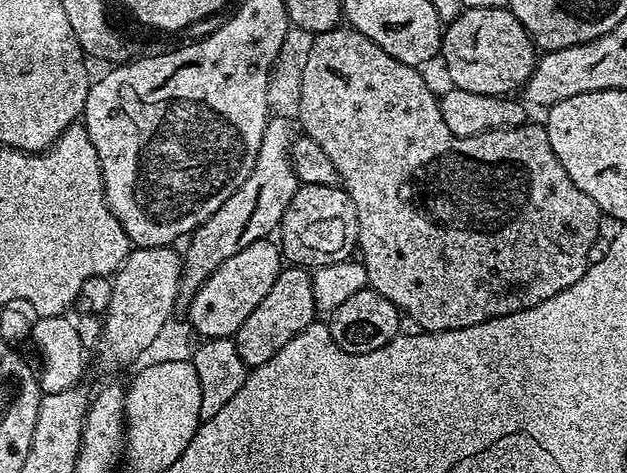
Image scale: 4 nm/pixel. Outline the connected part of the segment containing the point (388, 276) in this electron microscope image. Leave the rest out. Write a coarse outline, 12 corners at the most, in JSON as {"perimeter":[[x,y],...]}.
{"perimeter":[[314,37],[297,120],[424,332],[561,294],[601,234],[542,123],[455,136]]}

